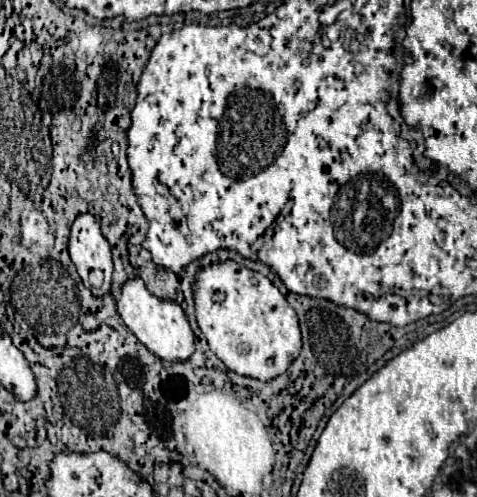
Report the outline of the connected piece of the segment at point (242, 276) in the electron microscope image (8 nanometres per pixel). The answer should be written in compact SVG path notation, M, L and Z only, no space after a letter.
M232 260L212 264L198 274L194 300L196 320L210 350L230 372L270 382L282 376L300 356L302 340L298 316L266 276L238 266Z

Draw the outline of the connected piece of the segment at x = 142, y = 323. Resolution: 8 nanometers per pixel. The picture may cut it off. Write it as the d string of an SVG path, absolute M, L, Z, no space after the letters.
M128 280L122 286L122 296L118 304L118 314L124 324L134 332L134 336L162 362L186 362L194 354L194 332L186 320L184 310L174 304L152 296L142 280Z

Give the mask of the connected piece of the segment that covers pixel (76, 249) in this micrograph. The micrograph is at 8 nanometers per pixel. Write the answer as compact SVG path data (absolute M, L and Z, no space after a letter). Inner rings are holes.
M82 214L72 224L72 236L68 240L70 258L84 282L84 286L92 292L92 296L100 298L110 292L112 286L112 254L110 244L100 232L98 222L90 214ZM100 270L104 274L104 280L98 288L94 288L88 280L90 272Z

